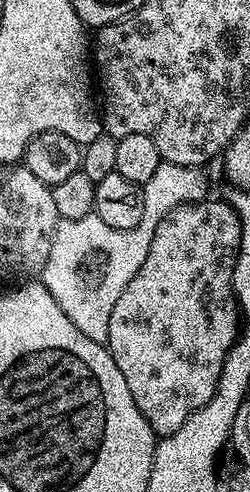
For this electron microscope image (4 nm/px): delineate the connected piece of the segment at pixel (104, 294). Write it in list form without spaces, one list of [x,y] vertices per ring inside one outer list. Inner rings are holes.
[[[161,161],[158,171],[142,188],[144,190],[144,214],[142,223],[133,229],[115,229],[102,223],[94,211],[82,219],[60,221],[50,243],[50,259],[42,274],[42,284],[58,299],[58,307],[66,311],[66,319],[86,335],[86,339],[107,342],[110,335],[110,311],[118,303],[118,295],[126,291],[126,283],[138,275],[138,267],[146,263],[146,251],[150,251],[150,239],[158,223],[178,205],[193,205],[209,196],[208,177],[199,165],[182,167],[178,163]]]

